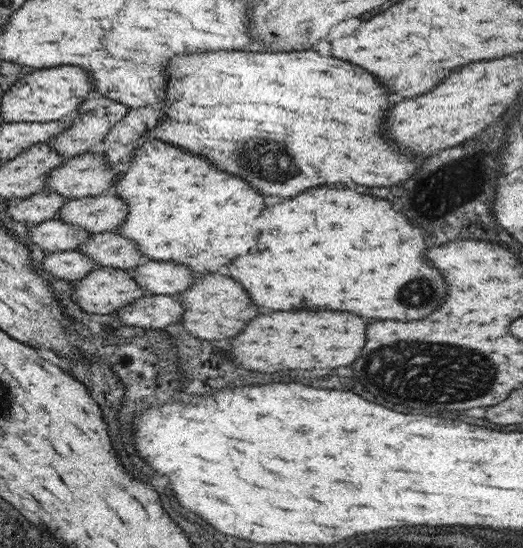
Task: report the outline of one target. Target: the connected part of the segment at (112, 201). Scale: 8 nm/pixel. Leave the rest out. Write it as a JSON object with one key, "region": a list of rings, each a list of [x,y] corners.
{"region":[[[113,194],[81,197],[78,199],[66,199],[66,203],[58,210],[56,218],[63,222],[81,227],[89,234],[115,231],[125,220],[125,203],[121,198],[115,198]]]}

